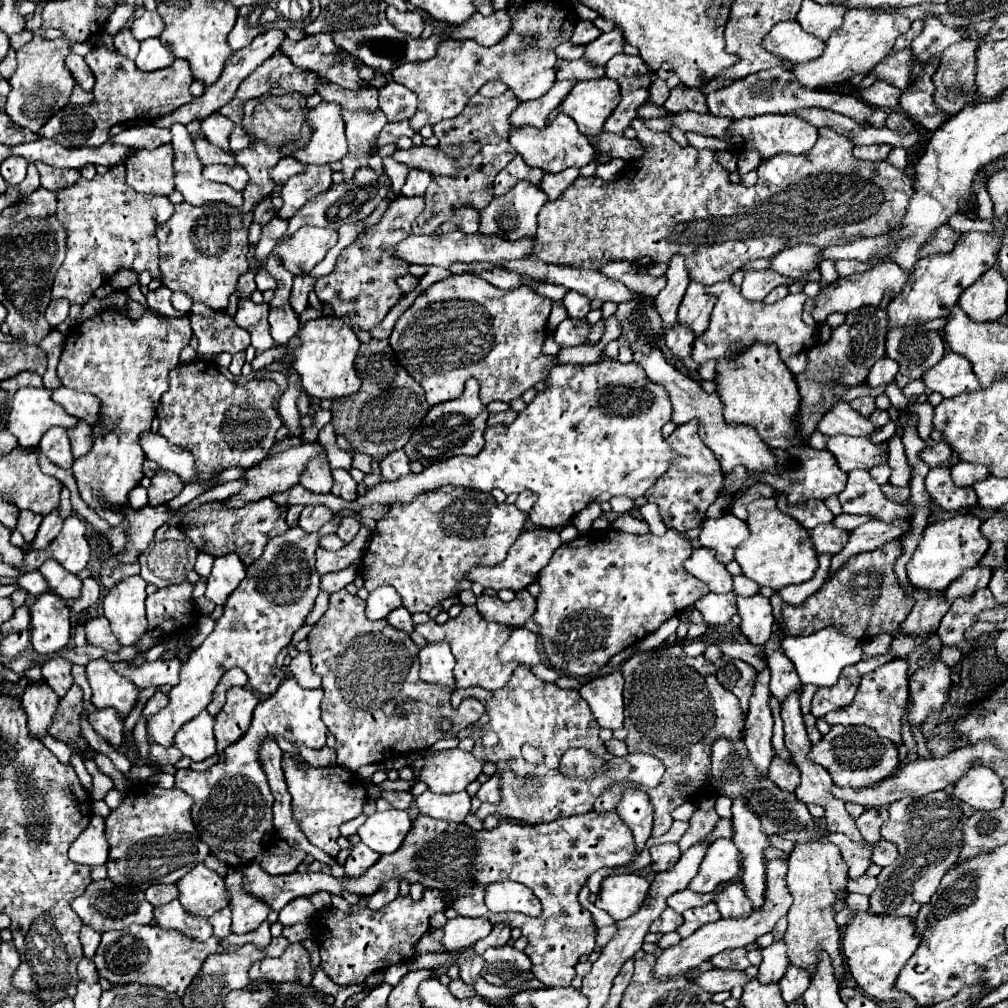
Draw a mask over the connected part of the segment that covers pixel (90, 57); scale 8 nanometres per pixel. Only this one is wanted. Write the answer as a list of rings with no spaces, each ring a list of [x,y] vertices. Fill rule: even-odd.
[[[93,46],[85,56],[87,66],[95,74],[93,102],[91,104],[67,104],[61,108],[49,122],[39,130],[39,136],[51,138],[65,148],[73,146],[101,146],[109,140],[109,128],[113,124],[123,124],[127,120],[153,120],[163,114],[169,114],[177,108],[191,102],[189,86],[193,82],[190,66],[185,60],[177,58],[169,68],[157,72],[141,72],[135,68],[133,60],[125,58],[117,50],[105,46]]]

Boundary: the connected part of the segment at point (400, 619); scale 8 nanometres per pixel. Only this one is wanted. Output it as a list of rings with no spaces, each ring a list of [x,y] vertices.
[[[399,606],[399,610],[393,610],[393,612],[387,616],[387,622],[389,622],[389,624],[393,624],[393,626],[397,626],[397,630],[405,630],[407,634],[411,634],[411,632],[413,632],[411,614],[409,614],[403,606]]]

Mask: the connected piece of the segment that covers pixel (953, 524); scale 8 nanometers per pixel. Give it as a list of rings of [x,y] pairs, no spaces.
[[[959,514],[951,520],[939,520],[935,524],[929,524],[923,532],[923,538],[907,564],[907,578],[915,588],[933,588],[933,590],[945,590],[949,582],[953,582],[965,568],[975,566],[985,550],[987,540],[979,532],[981,520],[973,514]]]

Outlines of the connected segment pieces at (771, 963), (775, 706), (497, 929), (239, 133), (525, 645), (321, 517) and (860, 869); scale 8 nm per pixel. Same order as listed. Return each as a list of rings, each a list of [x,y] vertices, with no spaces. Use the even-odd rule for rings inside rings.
[[[775,940],[767,948],[759,948],[763,962],[759,966],[759,980],[761,982],[779,982],[781,976],[785,974],[785,968],[789,964],[789,958],[785,954],[785,942]]]
[[[769,698],[771,702],[769,702],[769,706],[771,706],[771,712],[773,712],[773,720],[774,720],[774,726],[773,726],[773,737],[772,737],[772,745],[775,754],[783,759],[783,760],[789,760],[791,759],[791,755],[789,751],[787,750],[784,742],[784,730],[783,730],[783,721],[780,717],[780,704],[777,701],[777,698]]]
[[[497,924],[497,926],[493,926],[493,930],[491,930],[491,934],[489,934],[487,938],[479,940],[479,942],[473,946],[473,950],[475,950],[475,954],[483,954],[487,948],[505,946],[509,938],[511,938],[511,928],[505,926],[505,924]]]
[[[235,126],[235,128],[233,128],[233,134],[231,134],[231,138],[229,138],[229,148],[231,148],[233,152],[239,152],[239,150],[243,150],[243,148],[247,148],[247,146],[251,146],[249,134],[247,134],[241,126]]]
[[[515,628],[509,636],[509,640],[501,646],[499,650],[501,662],[519,662],[527,666],[537,666],[541,662],[541,652],[539,652],[539,638],[525,630],[525,628]]]
[[[305,506],[299,518],[299,526],[305,532],[317,532],[323,522],[327,522],[333,516],[333,512],[327,506]]]
[[[829,834],[827,840],[837,844],[839,850],[843,850],[843,860],[849,866],[849,878],[859,878],[867,872],[867,868],[871,866],[871,856],[873,856],[875,844],[857,846],[857,842],[847,838],[845,834]]]

